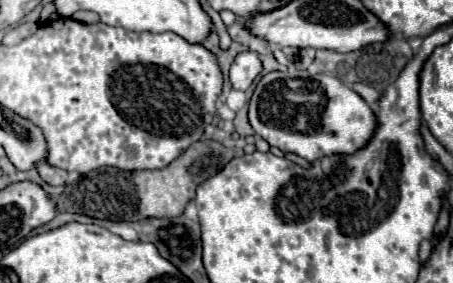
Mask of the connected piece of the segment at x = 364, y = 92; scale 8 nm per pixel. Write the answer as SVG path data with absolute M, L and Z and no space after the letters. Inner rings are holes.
M357 82L357 84L353 84L351 88L353 88L353 90L355 90L355 92L357 92L357 94L359 94L359 96L369 104L369 106L373 106L373 104L377 102L379 92L377 92L377 90L373 90L373 88L369 88L367 84L359 84L359 82Z

